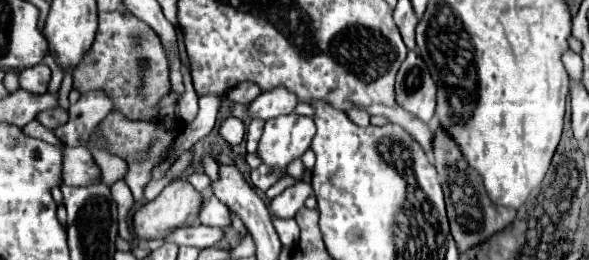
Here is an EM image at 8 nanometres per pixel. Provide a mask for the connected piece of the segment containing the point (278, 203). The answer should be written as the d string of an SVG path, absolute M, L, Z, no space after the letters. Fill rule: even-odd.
M298 181L296 185L284 189L278 197L272 199L270 215L278 217L278 219L292 219L296 215L296 211L304 205L304 201L308 199L310 193L312 193L310 183Z

